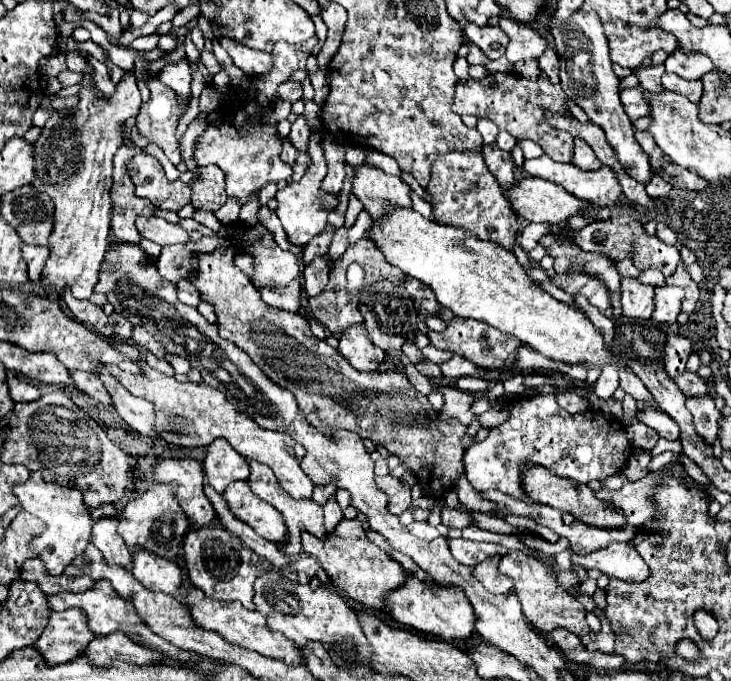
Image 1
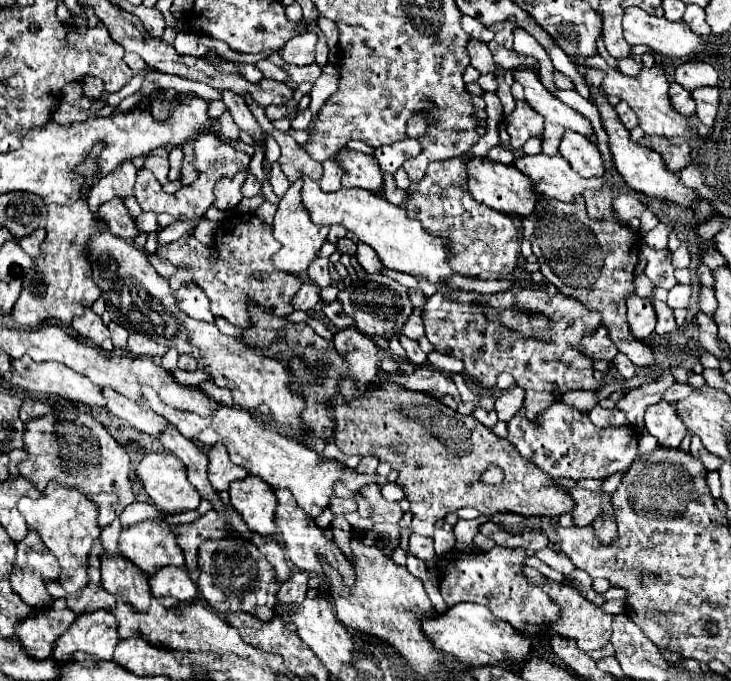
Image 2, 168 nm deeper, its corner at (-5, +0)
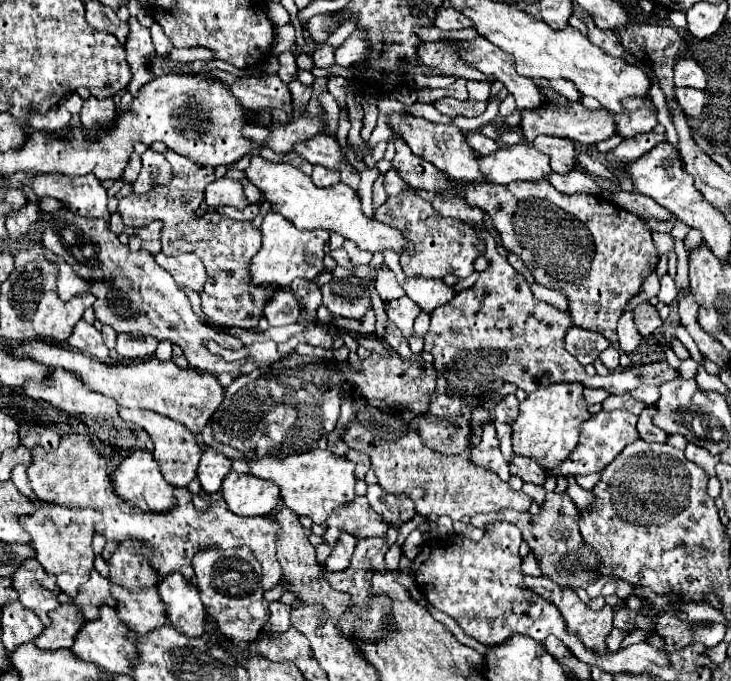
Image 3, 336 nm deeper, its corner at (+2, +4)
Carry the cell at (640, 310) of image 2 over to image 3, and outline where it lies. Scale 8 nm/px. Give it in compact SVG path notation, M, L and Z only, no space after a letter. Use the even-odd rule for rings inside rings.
M625 311L619 319L619 325L617 325L617 335L619 335L619 343L621 343L621 349L625 353L631 353L635 351L635 347L641 343L641 335L633 323L633 311Z

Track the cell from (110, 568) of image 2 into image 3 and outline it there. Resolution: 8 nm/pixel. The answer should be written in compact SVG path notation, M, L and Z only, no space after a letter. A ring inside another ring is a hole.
M111 581L109 589L117 601L115 611L129 629L143 635L165 623L165 607L161 607L161 599L155 587L131 591Z

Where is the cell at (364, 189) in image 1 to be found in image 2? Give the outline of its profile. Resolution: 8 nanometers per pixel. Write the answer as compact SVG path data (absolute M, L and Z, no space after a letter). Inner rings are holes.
M342 147L336 153L336 161L344 169L342 187L360 187L372 193L384 193L382 175L374 155L364 155L350 147Z

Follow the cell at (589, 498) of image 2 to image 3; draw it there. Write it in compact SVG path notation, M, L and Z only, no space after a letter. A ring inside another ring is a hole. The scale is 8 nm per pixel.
M547 493L547 501L541 507L539 515L531 515L531 513L523 513L523 541L529 543L529 547L535 551L541 567L543 567L543 575L551 577L553 581L557 581L561 587L569 587L569 589L585 589L593 579L591 577L599 577L599 573L593 571L593 567L597 565L597 557L593 555L593 551L587 551L587 547L581 543L581 535L579 535L579 509L575 507L573 499L567 493Z

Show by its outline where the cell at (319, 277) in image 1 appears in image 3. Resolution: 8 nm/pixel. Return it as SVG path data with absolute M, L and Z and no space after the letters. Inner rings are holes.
M279 289L265 307L265 317L271 327L295 323L299 319L299 313L301 313L301 303L291 289Z

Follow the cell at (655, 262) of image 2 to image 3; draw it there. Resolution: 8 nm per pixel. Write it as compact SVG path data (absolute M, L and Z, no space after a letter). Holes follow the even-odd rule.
M661 277L661 291L659 291L659 301L663 303L673 303L677 299L677 289L675 281L671 277Z

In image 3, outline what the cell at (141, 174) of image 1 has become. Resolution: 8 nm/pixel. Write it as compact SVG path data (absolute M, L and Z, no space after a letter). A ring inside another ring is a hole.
M187 161L187 175L179 175L179 179L171 187L151 187L147 193L129 193L119 201L119 215L123 223L129 227L143 227L155 219L163 221L161 229L161 245L165 255L181 255L195 253L209 275L205 289L201 291L201 309L209 317L209 321L219 325L253 329L263 317L263 309L277 289L271 285L255 287L251 281L251 259L261 247L261 229L253 227L251 221L235 221L227 215L205 213L203 217L195 217L195 209L201 205L205 187L215 181L213 167L201 167L199 163Z

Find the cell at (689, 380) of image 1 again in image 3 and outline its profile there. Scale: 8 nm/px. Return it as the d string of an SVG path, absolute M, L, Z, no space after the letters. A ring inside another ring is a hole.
M637 387L631 391L631 395L645 401L647 405L653 405L659 399L659 387Z

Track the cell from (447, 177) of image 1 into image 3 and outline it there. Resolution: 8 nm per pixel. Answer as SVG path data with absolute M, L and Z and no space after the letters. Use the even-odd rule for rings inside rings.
M403 191L399 195L387 197L387 201L375 209L375 219L387 225L399 227L403 235L413 241L415 257L401 255L401 267L405 275L423 275L423 277L439 277L455 275L455 277L469 277L475 267L475 259L485 253L485 241L473 223L457 221L451 217L443 217L433 209L433 205L421 199L417 193Z

